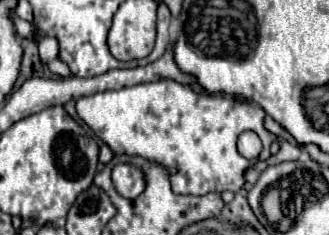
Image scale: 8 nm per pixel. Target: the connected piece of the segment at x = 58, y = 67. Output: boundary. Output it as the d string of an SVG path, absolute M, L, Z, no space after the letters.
M56 58L50 64L48 64L48 68L52 74L56 75L59 78L66 78L71 75L68 65L59 58Z

